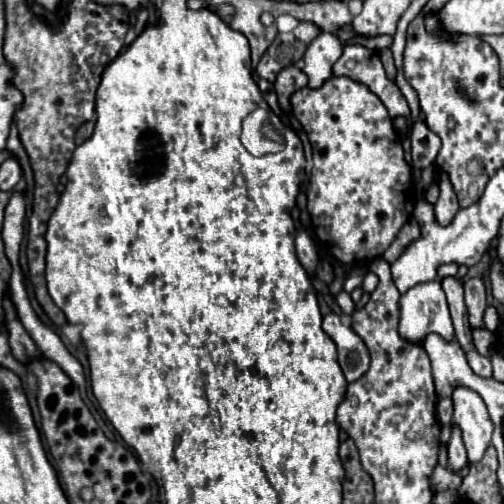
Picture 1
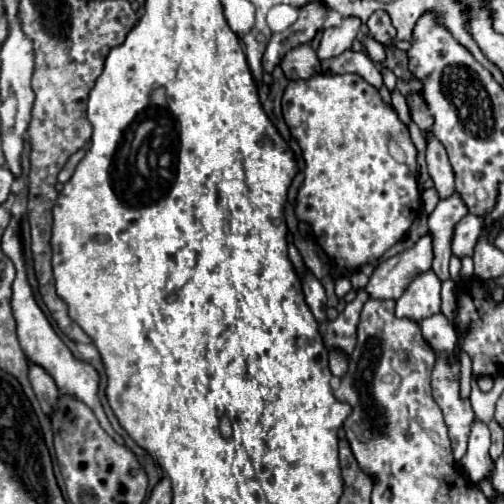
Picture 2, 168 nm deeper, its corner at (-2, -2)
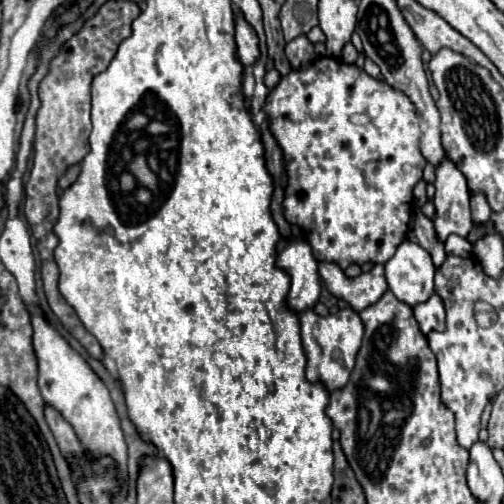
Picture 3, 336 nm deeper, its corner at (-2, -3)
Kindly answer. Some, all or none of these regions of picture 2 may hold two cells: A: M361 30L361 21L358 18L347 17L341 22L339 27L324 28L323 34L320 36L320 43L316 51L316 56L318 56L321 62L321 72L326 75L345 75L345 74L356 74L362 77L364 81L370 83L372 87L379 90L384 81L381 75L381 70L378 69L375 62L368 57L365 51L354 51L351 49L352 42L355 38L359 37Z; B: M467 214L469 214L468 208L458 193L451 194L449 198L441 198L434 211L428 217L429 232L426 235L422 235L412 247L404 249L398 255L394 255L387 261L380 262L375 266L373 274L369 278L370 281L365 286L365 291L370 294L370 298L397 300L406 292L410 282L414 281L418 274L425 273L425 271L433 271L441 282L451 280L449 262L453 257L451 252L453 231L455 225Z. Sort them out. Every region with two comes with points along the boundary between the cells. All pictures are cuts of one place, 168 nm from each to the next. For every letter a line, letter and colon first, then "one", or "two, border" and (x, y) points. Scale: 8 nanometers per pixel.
A: two, border (350, 49), (347, 48), (336, 56), (320, 61)
B: two, border (429, 232), (433, 249), (431, 270)

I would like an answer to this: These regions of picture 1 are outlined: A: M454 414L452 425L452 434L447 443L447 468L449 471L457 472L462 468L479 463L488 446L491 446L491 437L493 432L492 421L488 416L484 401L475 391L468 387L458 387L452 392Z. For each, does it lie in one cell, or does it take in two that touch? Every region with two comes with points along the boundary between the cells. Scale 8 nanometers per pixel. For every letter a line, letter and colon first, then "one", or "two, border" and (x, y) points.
A: two, border (453, 419), (461, 432), (468, 465)

